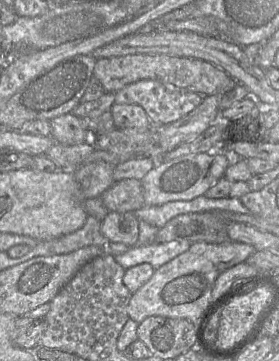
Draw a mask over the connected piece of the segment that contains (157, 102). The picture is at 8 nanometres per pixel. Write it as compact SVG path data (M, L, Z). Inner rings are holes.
M145 79L116 91L114 103L140 105L153 125L162 126L184 117L202 101L196 92L169 91L163 83Z

